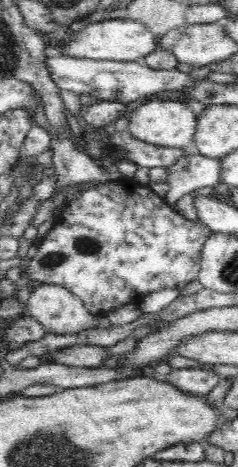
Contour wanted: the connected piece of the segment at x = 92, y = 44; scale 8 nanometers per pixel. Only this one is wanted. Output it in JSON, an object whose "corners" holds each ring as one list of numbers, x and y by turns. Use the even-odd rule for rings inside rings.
{"corners":[[109,19,94,22,72,35,72,41,60,43,58,52,78,59,112,60,112,61,137,61,146,57,150,52,159,47,155,43,155,35,142,22,127,19]]}

